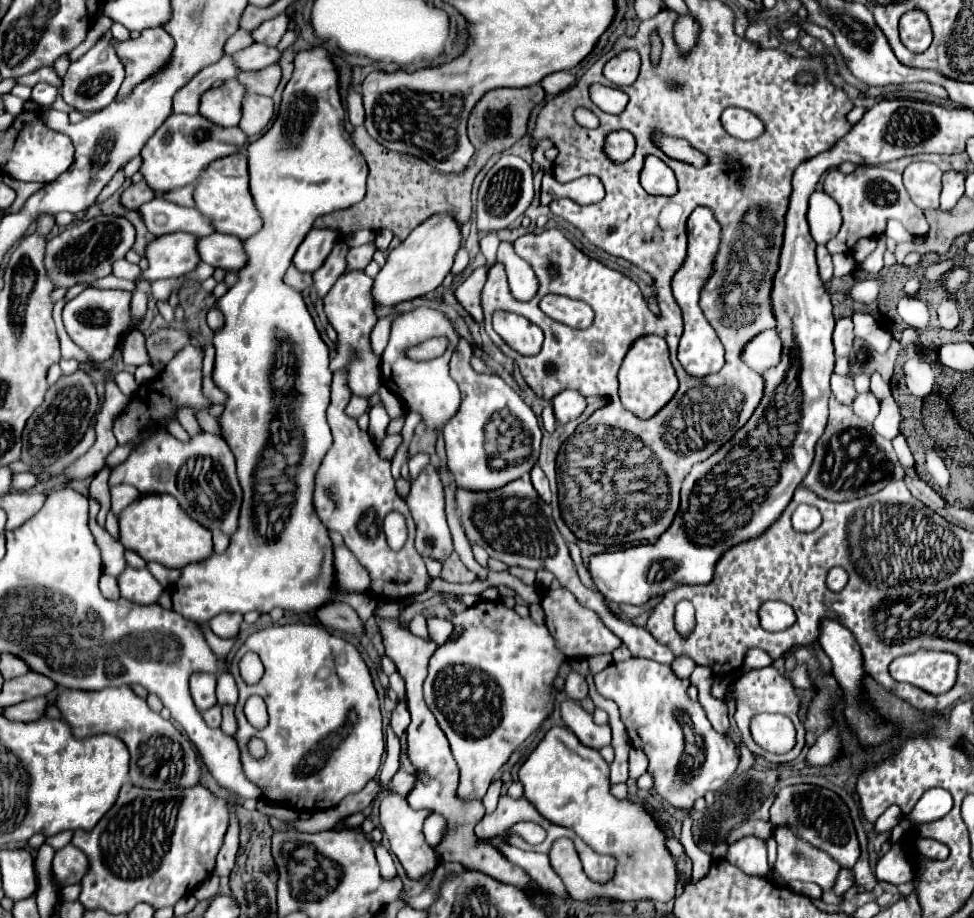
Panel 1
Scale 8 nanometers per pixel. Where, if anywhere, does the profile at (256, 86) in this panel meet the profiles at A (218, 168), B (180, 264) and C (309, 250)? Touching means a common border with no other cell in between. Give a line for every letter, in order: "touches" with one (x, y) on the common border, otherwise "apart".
A: apart
B: apart
C: apart

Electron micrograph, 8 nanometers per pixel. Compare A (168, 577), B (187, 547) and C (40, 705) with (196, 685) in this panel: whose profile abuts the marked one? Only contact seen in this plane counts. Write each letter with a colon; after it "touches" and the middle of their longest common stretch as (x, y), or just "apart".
A: apart
B: apart
C: apart

